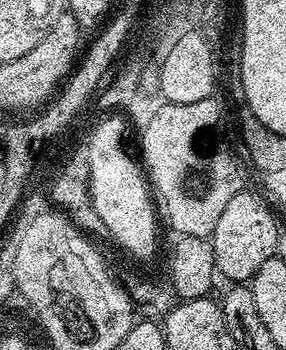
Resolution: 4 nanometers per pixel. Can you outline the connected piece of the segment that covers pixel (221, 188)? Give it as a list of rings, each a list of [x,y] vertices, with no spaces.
[[[203,99],[190,105],[165,102],[142,127],[139,158],[154,188],[159,218],[163,222],[165,219],[180,237],[193,235],[203,239],[211,236],[230,197],[242,190],[240,171],[227,145],[216,140],[220,135],[218,99]]]

